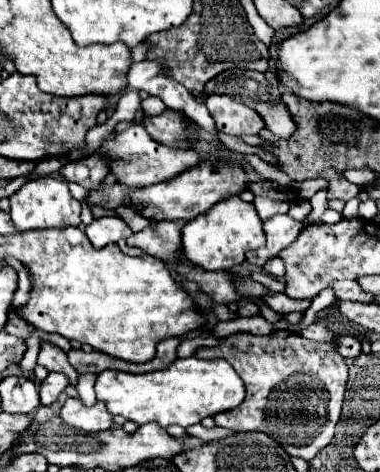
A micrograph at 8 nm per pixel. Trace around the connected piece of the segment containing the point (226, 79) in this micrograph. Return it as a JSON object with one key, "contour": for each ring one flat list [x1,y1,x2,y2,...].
{"contour":[[226,70,226,72,222,72,222,74,218,74,218,76,214,76,210,82,206,82,206,88,204,88,204,94,226,94,226,96,230,96,230,98,234,98,236,102,242,102,242,104,246,104,246,106,252,106,260,116,262,116,262,120,266,122,266,126,274,132,274,134,278,134,280,138,288,138,294,130,296,130,296,126,294,126,294,122,292,122,292,118,290,118,290,112,286,110,286,106,282,104,282,92,280,92,280,88,278,86,274,86,274,84,270,84,266,78,264,78,264,74,262,72,250,72,250,70]]}

